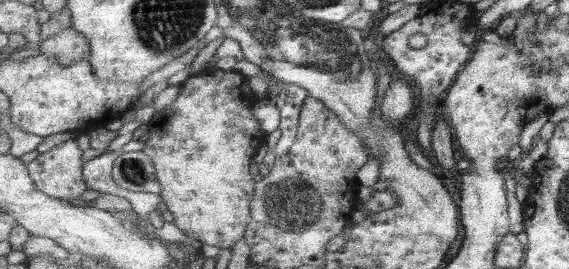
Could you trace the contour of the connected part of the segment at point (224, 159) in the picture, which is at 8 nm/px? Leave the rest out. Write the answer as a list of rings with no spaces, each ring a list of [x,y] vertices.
[[[209,68],[192,74],[180,86],[177,99],[166,109],[156,112],[148,122],[149,135],[143,151],[154,160],[158,180],[162,184],[160,198],[174,216],[173,223],[184,234],[202,244],[220,249],[232,248],[245,237],[250,221],[253,220],[252,194],[254,181],[250,164],[258,148],[266,144],[266,132],[252,111],[255,103],[274,101],[286,83],[264,71],[263,80],[268,84],[264,98],[255,95],[246,76],[234,70]]]

